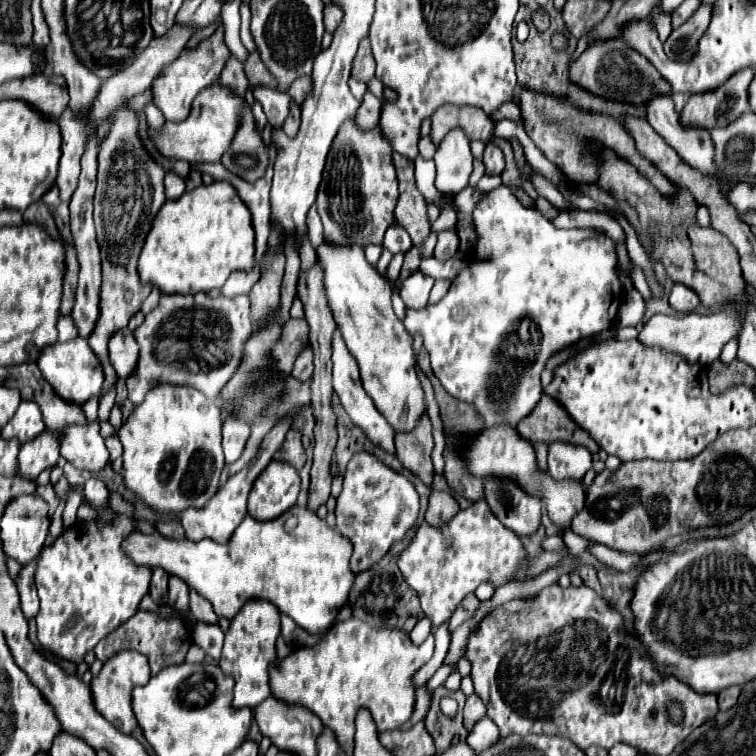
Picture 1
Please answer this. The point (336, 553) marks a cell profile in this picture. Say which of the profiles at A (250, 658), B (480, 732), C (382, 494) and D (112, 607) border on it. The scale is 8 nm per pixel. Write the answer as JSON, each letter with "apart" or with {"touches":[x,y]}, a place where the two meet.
{"A":{"touches":[258,599]},"B":"apart","C":{"touches":[352,550]},"D":{"touches":[127,554]}}

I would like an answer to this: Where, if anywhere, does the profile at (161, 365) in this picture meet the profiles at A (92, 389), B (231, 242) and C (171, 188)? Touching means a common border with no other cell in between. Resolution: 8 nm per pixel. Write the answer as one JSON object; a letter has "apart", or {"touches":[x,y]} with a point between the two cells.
{"A":"apart","B":{"touches":[185,293]},"C":"apart"}

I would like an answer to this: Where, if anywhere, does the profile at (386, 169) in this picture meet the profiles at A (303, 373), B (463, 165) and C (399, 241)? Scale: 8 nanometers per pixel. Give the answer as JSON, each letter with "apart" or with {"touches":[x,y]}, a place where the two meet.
{"A":"apart","B":"apart","C":{"touches":[385,231]}}

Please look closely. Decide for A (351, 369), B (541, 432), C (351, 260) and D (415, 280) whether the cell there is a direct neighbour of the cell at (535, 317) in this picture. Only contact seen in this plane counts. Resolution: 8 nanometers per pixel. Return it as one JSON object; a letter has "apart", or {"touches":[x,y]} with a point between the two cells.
{"A":"apart","B":{"touches":[532,409]},"C":{"touches":[407,329]},"D":{"touches":[416,308]}}

